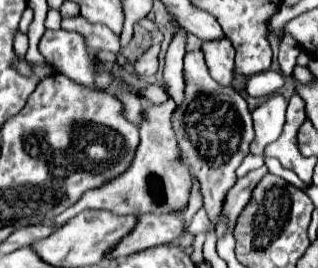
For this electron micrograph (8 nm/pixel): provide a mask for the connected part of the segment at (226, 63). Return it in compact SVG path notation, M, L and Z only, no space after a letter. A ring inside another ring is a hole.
M230 40L204 42L202 50L206 54L206 64L216 82L222 86L234 86L234 46Z

